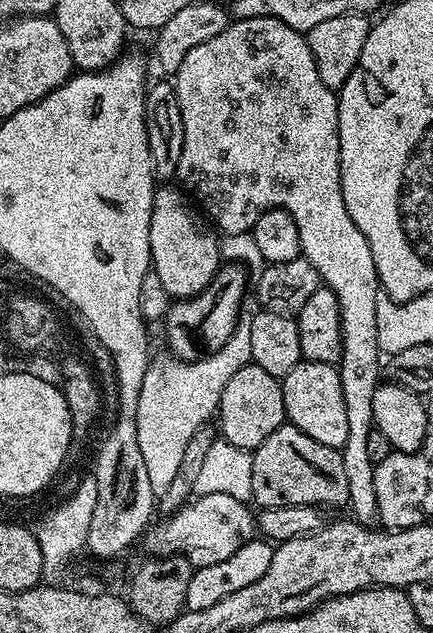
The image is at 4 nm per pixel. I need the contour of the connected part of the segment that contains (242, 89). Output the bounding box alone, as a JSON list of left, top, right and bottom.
[173,18,381,526]

